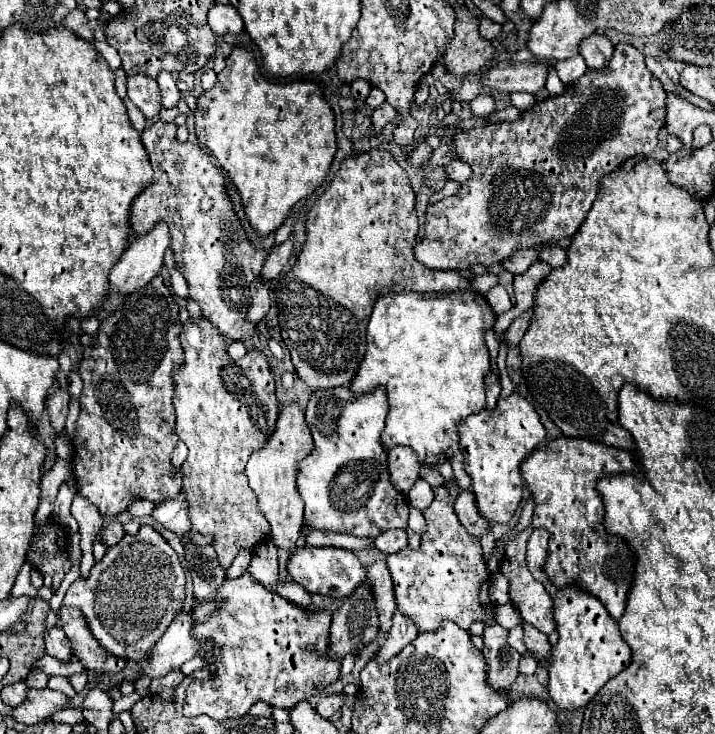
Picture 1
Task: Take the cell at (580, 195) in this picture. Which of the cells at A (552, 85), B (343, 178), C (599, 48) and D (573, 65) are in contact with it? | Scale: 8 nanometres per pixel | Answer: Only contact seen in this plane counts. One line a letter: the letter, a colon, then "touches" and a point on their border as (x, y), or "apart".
A: touches (561, 93)
B: touches (430, 267)
C: touches (606, 64)
D: touches (578, 78)

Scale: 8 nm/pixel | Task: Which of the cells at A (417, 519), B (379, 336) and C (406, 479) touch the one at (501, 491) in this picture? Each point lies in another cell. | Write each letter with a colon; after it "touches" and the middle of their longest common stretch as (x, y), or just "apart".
A: apart
B: touches (460, 421)
C: apart

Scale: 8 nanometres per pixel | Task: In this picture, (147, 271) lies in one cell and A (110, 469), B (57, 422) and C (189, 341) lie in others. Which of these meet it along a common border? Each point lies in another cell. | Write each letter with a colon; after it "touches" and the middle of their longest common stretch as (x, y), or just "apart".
A: touches (144, 285)
B: apart
C: apart

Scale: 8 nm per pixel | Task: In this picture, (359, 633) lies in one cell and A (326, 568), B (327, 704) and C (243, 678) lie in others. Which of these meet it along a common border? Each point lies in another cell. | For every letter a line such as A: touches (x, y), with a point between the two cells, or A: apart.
A: touches (354, 590)
B: apart
C: touches (328, 643)

